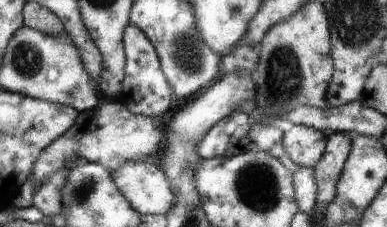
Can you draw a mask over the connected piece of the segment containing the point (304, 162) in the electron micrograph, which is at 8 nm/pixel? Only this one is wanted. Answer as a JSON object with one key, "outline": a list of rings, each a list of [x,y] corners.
{"outline":[[[295,124],[283,133],[283,146],[288,157],[300,168],[313,168],[323,159],[327,135],[320,130]]]}

